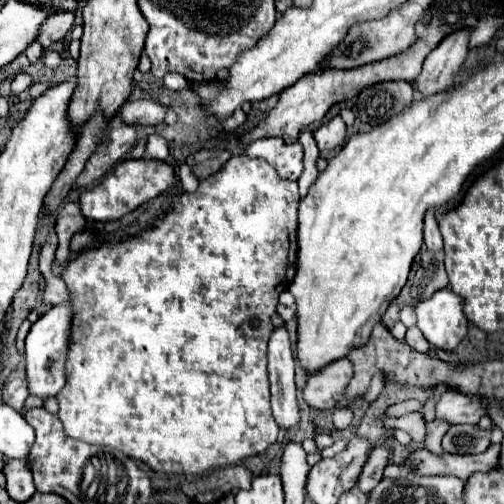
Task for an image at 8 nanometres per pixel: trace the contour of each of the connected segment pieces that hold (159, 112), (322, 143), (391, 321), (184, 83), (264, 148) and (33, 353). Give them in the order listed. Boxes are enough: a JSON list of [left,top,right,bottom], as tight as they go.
[[121,101,167,127],[313,115,345,151],[381,301,399,329],[163,73,189,91],[245,137,303,181],[25,303,71,397]]

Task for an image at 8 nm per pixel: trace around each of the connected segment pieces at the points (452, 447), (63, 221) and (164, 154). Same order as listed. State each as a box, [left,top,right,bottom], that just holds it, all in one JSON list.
[[443,425,491,455],[55,203,85,265],[145,135,169,161]]

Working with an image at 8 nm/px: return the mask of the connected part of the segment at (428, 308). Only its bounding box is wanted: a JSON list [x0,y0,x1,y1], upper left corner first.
[415,289,467,351]

